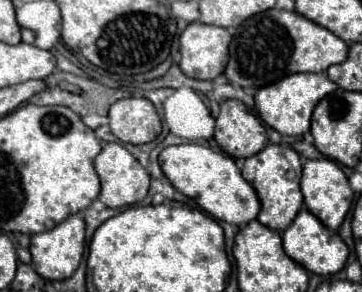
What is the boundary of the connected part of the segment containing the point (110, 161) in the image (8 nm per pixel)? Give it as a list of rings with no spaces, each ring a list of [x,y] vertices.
[[[106,143],[102,147],[102,151],[98,153],[98,157],[94,159],[94,167],[96,167],[96,173],[100,177],[100,185],[102,185],[102,191],[100,191],[98,199],[106,207],[134,205],[134,203],[140,203],[146,197],[148,187],[150,187],[150,175],[124,145]]]

